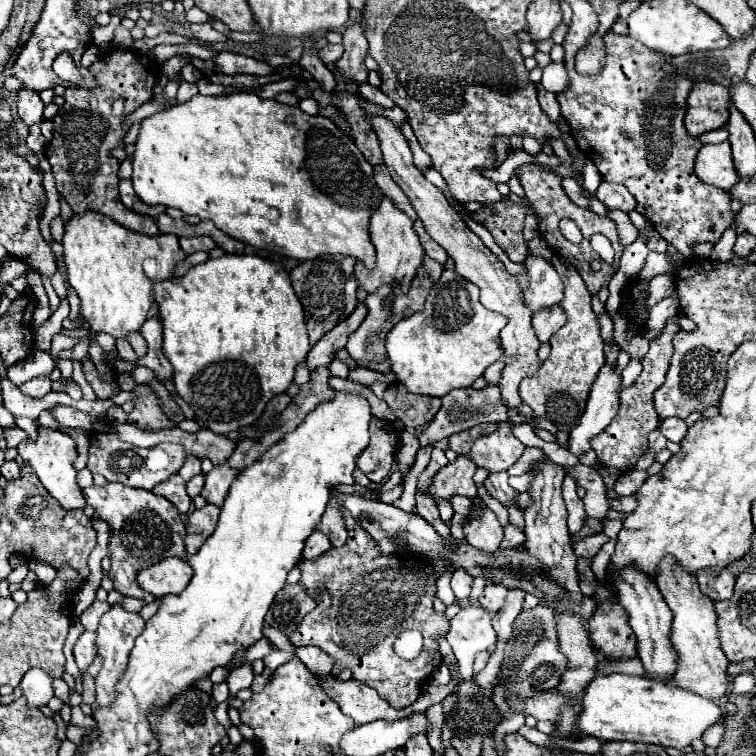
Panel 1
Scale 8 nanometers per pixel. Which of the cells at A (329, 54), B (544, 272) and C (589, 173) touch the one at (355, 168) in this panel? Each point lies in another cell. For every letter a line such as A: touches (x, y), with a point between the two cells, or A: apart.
A: apart
B: apart
C: apart

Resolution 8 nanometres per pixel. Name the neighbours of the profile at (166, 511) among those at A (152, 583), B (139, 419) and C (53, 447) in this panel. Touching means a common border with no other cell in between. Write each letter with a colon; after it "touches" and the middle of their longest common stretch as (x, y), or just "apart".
A: touches (149, 566)
B: apart
C: touches (84, 496)

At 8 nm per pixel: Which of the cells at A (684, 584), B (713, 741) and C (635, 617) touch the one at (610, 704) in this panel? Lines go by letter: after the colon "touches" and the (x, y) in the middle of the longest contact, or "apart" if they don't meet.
A: touches (693, 692)
B: touches (708, 728)
C: touches (655, 680)

